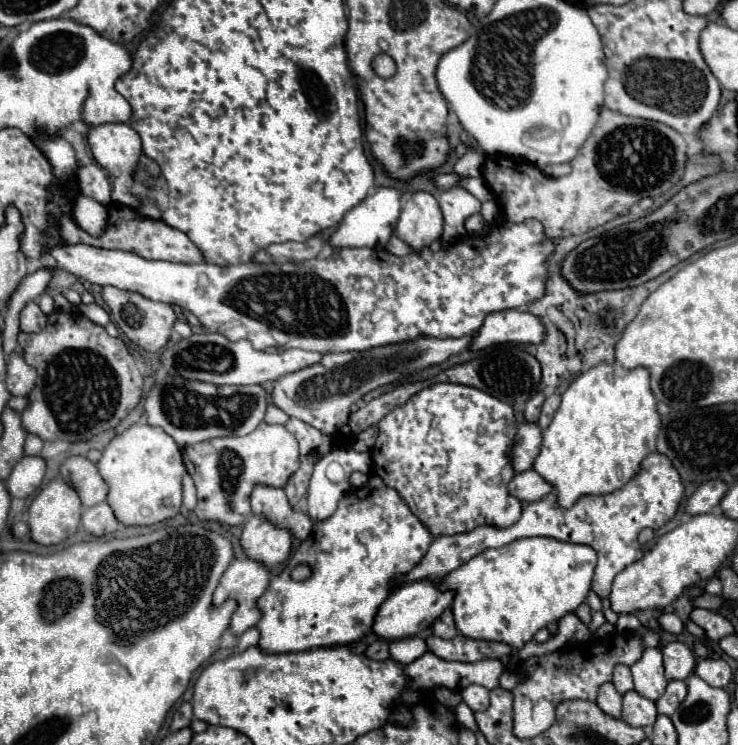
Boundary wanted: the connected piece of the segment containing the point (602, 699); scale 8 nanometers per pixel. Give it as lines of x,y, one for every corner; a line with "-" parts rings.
605,683
599,689
597,695
597,705
603,709
603,713
619,719
621,717
621,695
617,693
617,689
613,687
613,683

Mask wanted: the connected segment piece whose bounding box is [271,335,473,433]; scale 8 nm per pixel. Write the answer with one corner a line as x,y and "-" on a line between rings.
473,335
459,339
419,337
419,341
411,341
411,345
387,345
387,349
369,349
367,353
325,353
317,365
277,379
271,401
289,417
297,417
323,433
337,433
349,421
349,407
361,401
365,393
429,365
439,365
449,355
467,349
471,341

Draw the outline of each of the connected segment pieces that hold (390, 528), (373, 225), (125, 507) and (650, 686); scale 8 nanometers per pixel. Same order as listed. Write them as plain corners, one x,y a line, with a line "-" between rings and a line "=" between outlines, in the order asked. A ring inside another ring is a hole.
377,475
369,477
367,485
351,489
351,493
339,501
337,511
329,519
313,525
309,539
297,547
283,573
271,579
267,593
263,593
259,599
259,609
263,609
263,617
257,623
257,629
261,631
261,651
291,653
315,647
349,645
363,639
371,633
377,611
393,589
391,583
407,575
425,557
427,547
433,543
433,539
435,535
431,535
431,531
411,513
395,489
387,487
-
303,561
307,561
311,567
311,575
307,581
293,581
291,571
=
379,187
363,199
331,233
331,247
379,247
389,241
401,213
401,191
395,187
=
131,425
117,435
97,463
109,485
107,503
125,525
153,525
181,511
181,477
187,473
181,449
171,435
151,425
=
645,649
643,657
631,667
635,679
635,691
651,701
657,701
667,687
661,651
659,649

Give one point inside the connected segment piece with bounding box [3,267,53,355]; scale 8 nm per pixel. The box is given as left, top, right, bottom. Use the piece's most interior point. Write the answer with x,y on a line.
34,284

